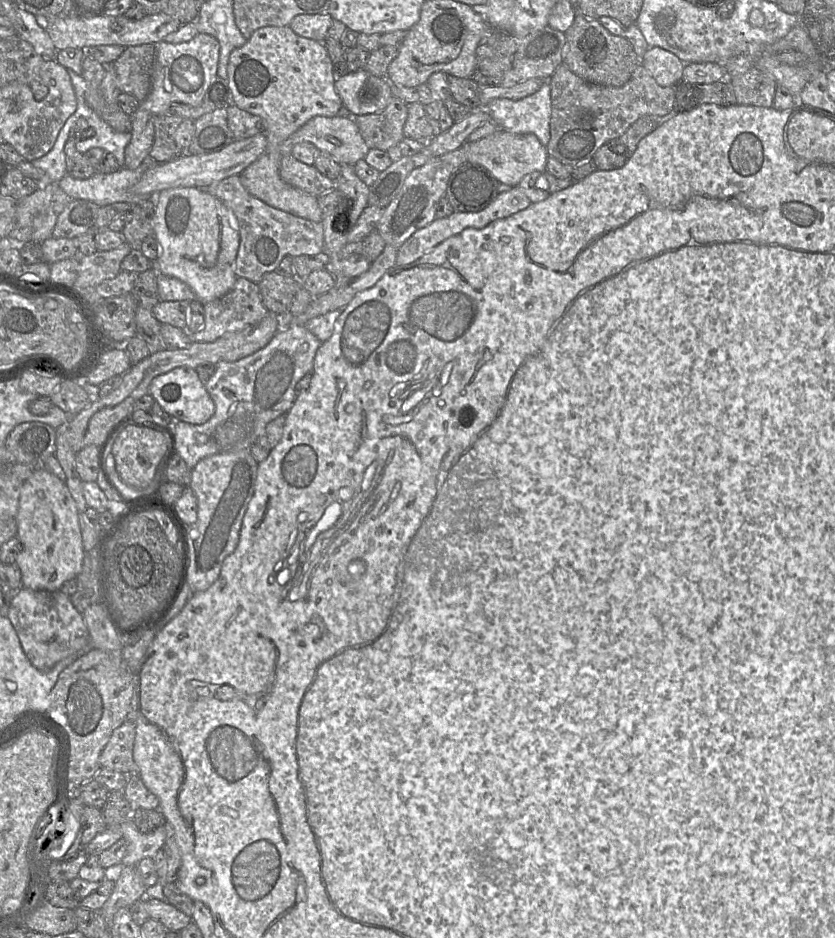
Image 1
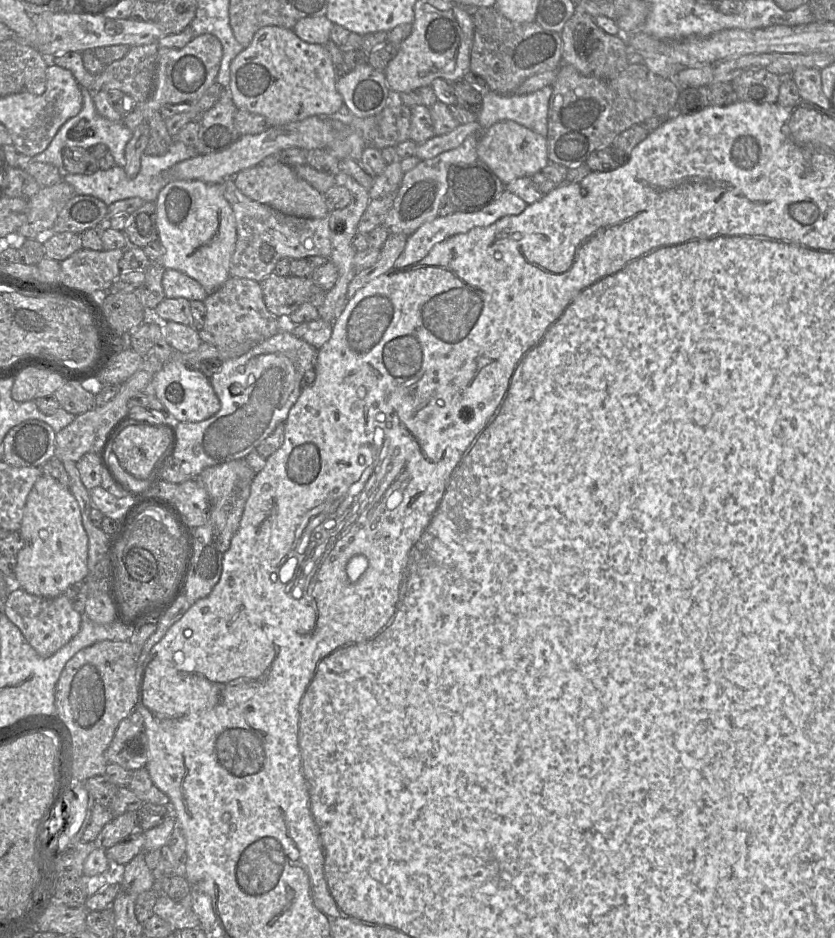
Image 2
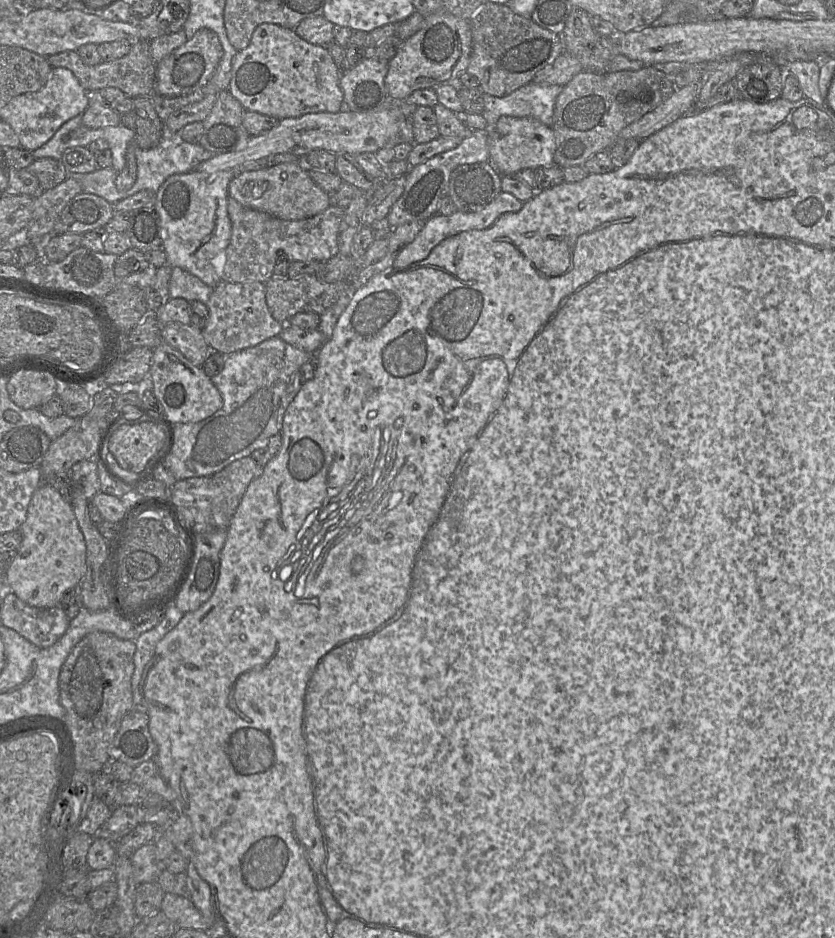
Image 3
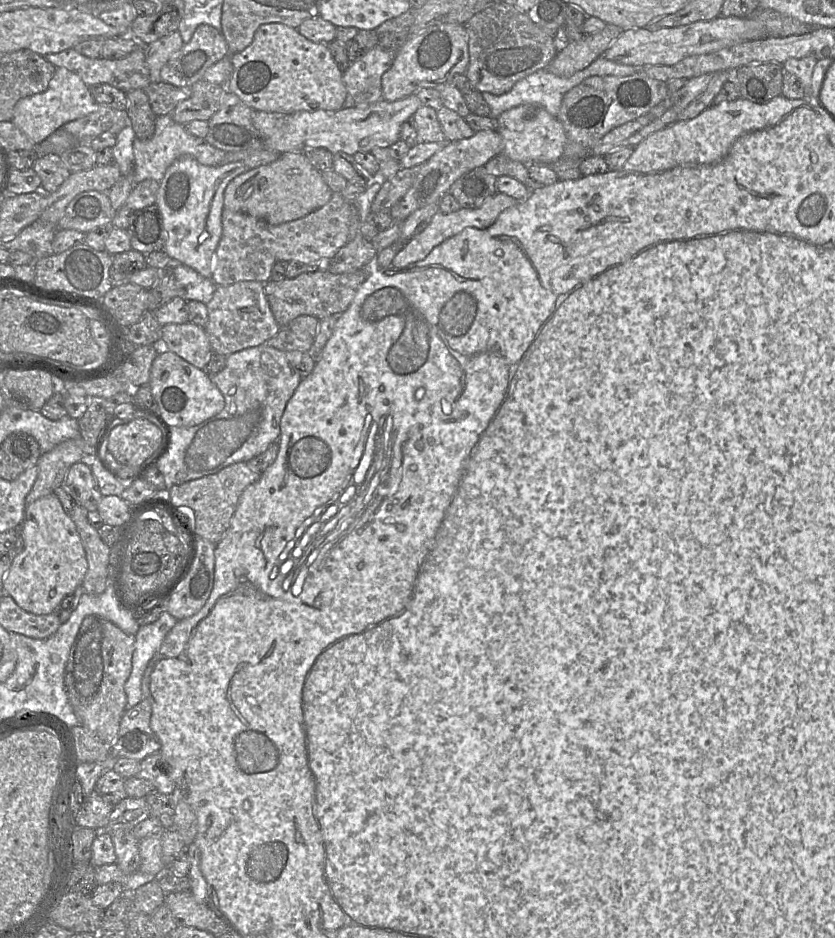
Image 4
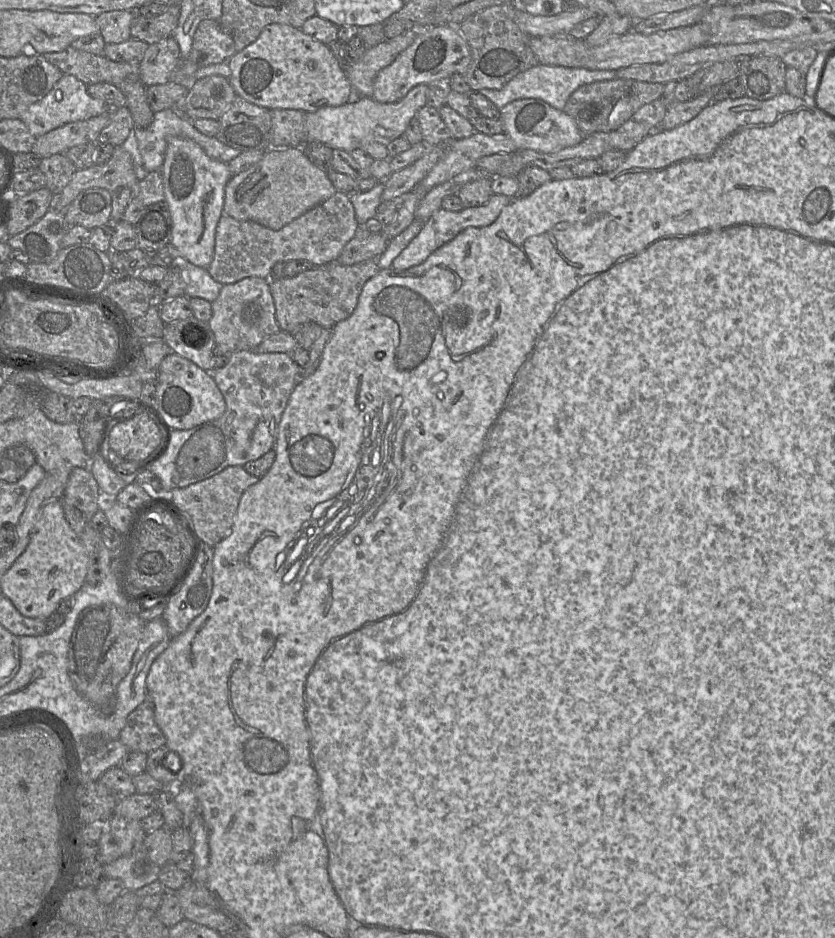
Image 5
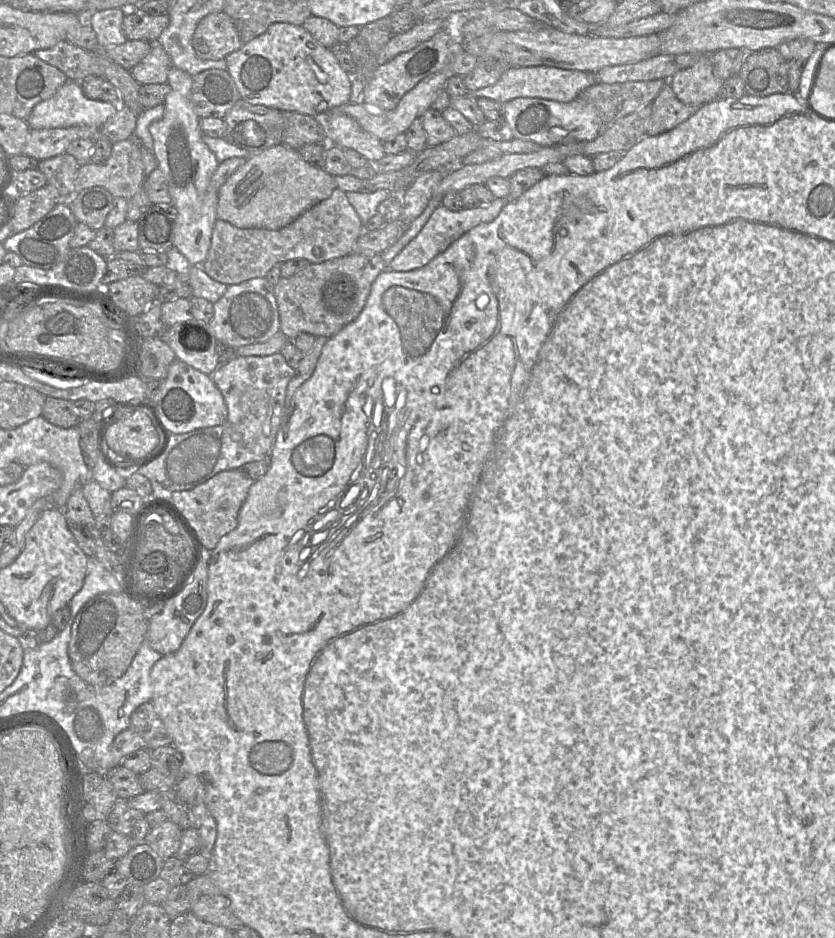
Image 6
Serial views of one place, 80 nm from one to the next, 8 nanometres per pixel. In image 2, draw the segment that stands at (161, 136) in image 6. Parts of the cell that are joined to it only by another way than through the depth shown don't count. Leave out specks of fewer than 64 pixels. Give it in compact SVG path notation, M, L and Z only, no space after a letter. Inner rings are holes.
M175 180L158 193L156 224L163 246L161 265L180 271L196 280L208 295L230 277L229 267L237 241L234 212L225 199L221 184Z

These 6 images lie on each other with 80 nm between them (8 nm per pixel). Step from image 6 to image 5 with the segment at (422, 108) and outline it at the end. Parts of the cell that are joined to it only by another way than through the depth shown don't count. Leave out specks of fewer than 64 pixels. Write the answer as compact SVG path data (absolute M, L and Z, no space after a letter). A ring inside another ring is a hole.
M429 85L413 87L404 98L395 103L380 103L372 97L362 97L355 103L345 103L336 107L322 107L312 113L304 114L308 142L320 142L331 149L340 149L348 153L355 149L364 149L370 143L388 145L403 136L409 122L426 105Z

